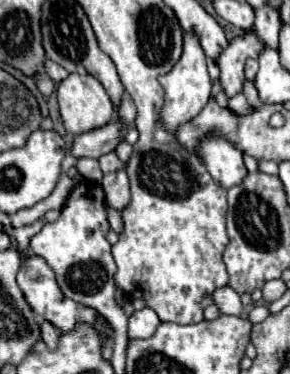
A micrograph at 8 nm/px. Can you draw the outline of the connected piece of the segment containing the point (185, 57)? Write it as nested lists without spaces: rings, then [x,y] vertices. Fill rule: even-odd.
[[[193,29],[185,33],[181,59],[167,75],[163,75],[159,79],[159,83],[165,89],[165,105],[161,109],[161,119],[165,123],[165,129],[175,133],[181,123],[187,123],[197,113],[201,113],[201,109],[207,105],[209,95],[211,95],[211,79],[207,73],[207,55],[199,43],[199,35]]]

